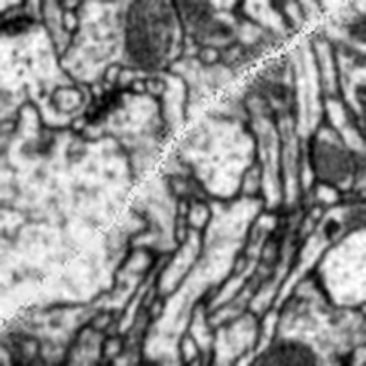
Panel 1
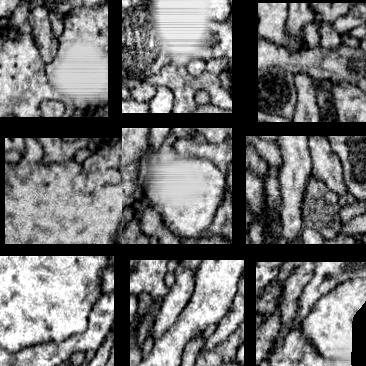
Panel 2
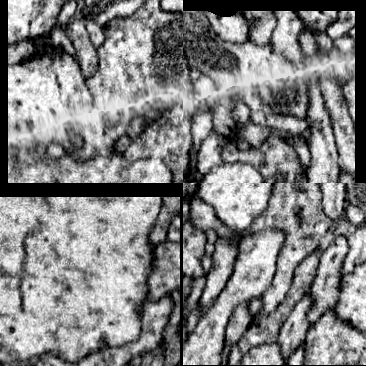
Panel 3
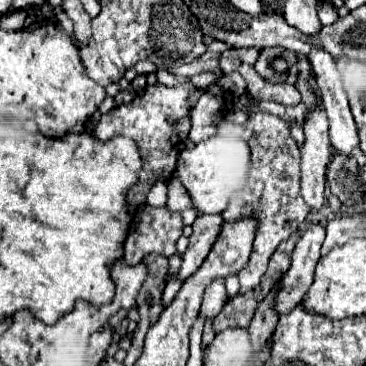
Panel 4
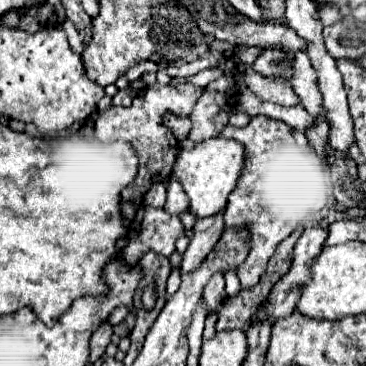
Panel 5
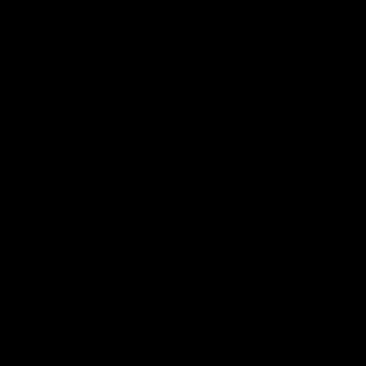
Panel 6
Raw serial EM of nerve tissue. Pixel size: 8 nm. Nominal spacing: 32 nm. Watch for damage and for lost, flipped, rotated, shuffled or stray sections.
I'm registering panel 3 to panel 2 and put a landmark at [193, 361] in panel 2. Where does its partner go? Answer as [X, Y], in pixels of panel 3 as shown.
[237, 342]

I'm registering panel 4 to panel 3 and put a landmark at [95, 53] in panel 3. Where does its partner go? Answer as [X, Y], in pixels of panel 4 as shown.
[90, 25]

